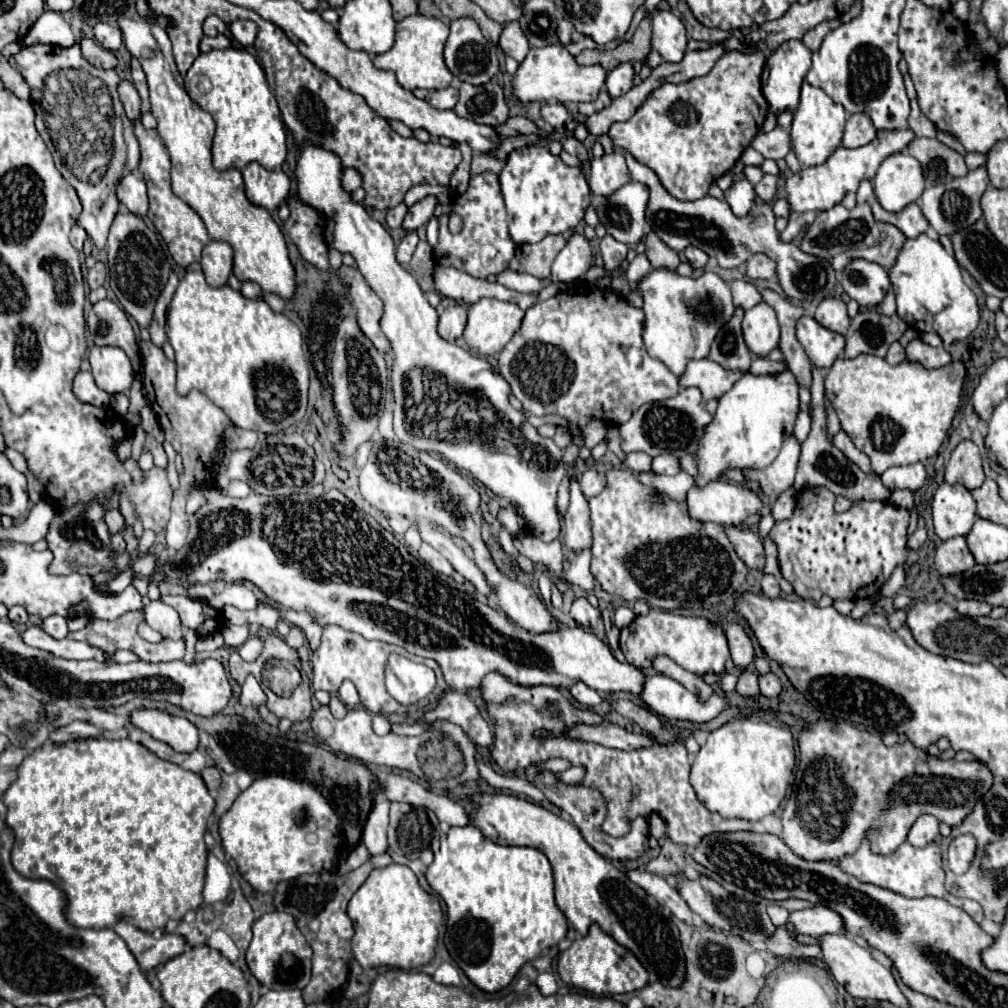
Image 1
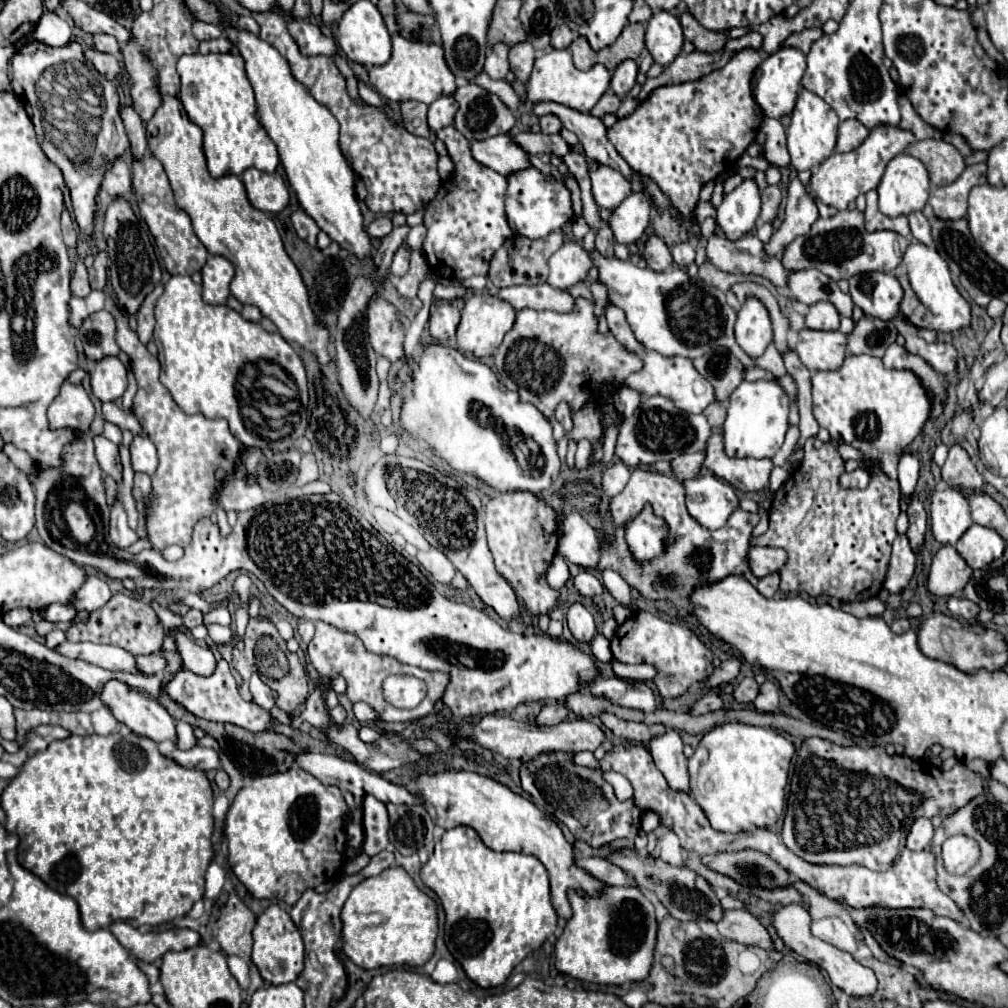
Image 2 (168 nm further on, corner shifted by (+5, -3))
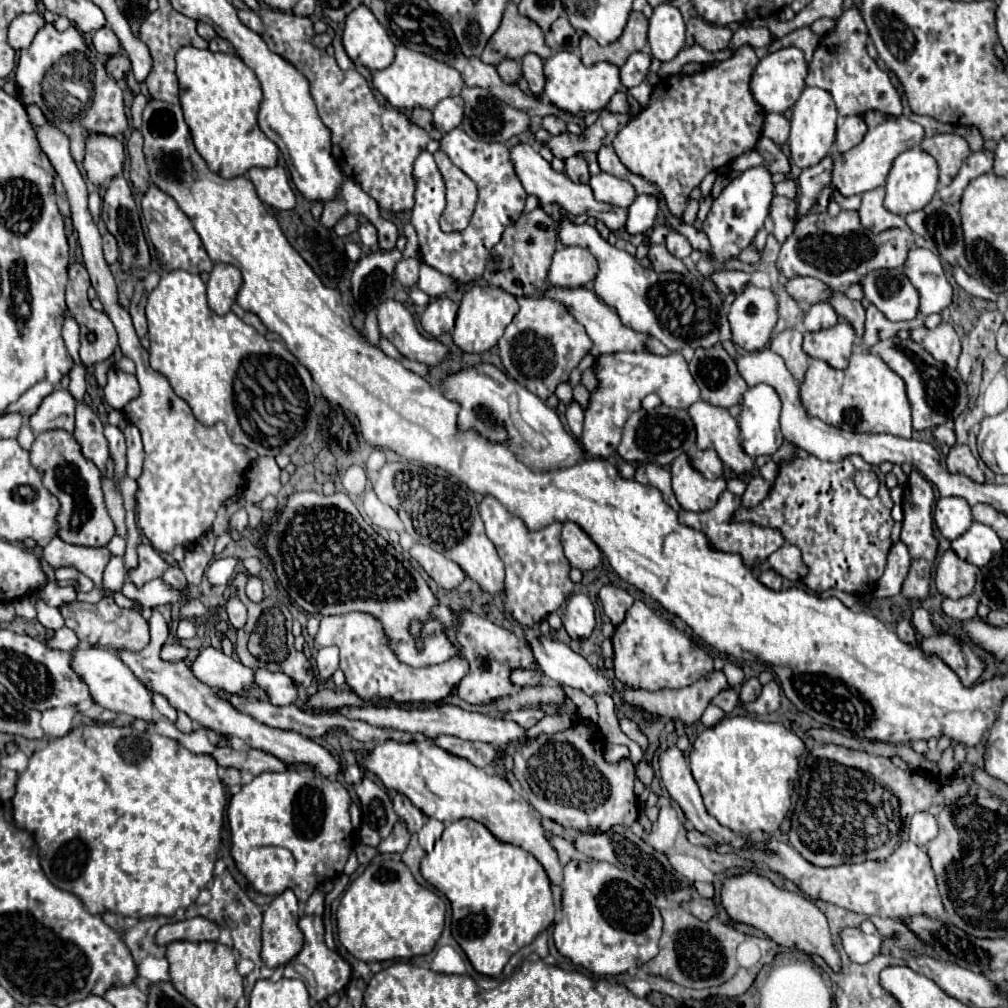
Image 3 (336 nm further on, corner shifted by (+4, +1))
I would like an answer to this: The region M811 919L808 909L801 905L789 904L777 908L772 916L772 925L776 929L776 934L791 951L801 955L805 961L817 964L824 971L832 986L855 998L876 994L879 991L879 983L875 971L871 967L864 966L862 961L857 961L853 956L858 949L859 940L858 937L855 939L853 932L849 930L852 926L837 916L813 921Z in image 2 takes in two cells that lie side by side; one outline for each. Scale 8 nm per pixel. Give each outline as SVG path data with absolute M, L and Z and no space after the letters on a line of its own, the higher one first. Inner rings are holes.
M789 904L789 906L777 908L772 916L772 925L776 929L776 934L791 951L801 955L805 961L817 964L824 971L832 986L855 998L870 997L876 994L879 991L879 983L875 971L871 967L864 966L862 961L857 961L853 956L854 954L841 950L837 946L832 946L821 938L816 938L811 933L811 919L808 909L801 907L801 905Z
M837 916L813 920L810 925L811 933L816 938L821 938L832 946L837 946L841 950L854 954L858 949L859 940L858 937L855 939L853 932L849 930L850 928L852 928L851 925L846 924Z

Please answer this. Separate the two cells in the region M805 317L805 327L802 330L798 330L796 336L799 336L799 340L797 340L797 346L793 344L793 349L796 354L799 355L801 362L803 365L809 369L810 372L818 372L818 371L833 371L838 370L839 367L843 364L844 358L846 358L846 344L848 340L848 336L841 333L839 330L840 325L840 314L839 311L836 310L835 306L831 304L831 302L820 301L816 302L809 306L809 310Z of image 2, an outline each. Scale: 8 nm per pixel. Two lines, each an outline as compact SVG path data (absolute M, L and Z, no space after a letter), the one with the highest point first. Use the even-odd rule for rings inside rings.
M820 301L809 306L805 317L805 327L819 331L838 331L840 314L831 302Z
M804 327L802 330L797 331L796 336L799 336L797 346L793 344L792 347L795 353L799 355L803 365L810 372L838 370L843 364L847 355L846 344L848 336L845 336L841 331L819 331Z

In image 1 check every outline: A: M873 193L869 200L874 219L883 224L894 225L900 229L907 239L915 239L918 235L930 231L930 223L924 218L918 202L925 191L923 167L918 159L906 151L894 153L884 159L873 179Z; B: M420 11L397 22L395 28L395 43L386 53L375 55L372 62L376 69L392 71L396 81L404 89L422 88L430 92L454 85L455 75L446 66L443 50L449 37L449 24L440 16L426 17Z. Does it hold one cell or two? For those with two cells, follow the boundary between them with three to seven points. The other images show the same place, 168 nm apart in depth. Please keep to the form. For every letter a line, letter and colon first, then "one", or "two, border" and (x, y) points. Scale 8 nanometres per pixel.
A: two, border (875, 195), (884, 208), (893, 212), (900, 210), (909, 202), (915, 201), (917, 203)
B: one

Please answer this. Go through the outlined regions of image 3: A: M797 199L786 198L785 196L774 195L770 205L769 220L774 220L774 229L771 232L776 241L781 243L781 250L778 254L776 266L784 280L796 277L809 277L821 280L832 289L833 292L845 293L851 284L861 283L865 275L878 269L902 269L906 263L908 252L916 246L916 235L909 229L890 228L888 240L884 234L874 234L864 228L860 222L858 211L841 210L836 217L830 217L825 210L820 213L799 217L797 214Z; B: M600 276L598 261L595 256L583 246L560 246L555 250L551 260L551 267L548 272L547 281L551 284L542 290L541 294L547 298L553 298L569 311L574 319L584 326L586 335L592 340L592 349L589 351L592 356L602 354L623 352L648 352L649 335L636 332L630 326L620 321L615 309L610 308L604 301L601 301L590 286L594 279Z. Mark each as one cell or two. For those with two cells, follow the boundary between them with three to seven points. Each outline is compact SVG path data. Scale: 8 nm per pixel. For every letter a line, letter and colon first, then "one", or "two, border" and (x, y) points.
A: two, border (799, 217), (793, 231), (781, 243)
B: two, border (551, 287), (569, 287), (587, 287)

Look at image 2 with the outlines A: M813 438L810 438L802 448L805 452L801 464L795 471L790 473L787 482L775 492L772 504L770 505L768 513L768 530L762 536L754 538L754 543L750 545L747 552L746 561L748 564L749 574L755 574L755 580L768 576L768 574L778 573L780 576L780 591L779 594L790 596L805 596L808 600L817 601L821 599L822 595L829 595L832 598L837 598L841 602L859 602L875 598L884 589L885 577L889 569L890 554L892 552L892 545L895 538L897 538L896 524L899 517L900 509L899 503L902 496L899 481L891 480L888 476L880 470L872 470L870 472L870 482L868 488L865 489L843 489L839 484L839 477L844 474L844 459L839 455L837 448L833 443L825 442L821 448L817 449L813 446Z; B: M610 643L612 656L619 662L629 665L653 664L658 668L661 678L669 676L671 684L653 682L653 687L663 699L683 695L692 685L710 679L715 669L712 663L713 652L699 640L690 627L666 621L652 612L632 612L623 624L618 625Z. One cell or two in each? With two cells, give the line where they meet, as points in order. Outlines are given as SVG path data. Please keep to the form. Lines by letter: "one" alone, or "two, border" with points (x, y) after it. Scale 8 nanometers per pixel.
A: two, border (753, 543), (778, 547), (786, 554), (786, 559), (777, 570), (778, 572)
B: one

